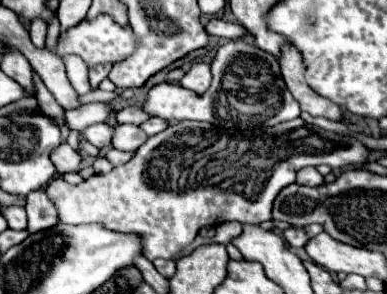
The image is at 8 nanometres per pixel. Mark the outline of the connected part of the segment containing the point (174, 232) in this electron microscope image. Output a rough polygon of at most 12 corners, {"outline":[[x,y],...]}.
{"outline":[[179,121],[45,193],[61,223],[175,259],[203,225],[271,221],[301,167],[369,149],[305,123]]}

